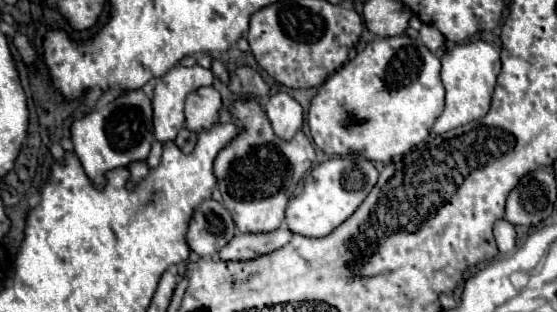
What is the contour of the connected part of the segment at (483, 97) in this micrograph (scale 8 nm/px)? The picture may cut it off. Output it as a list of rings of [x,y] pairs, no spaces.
[[[475,40],[475,42],[467,42],[467,44],[455,44],[449,52],[443,54],[441,64],[443,64],[441,80],[445,86],[445,110],[441,112],[441,116],[433,124],[435,134],[443,134],[443,132],[449,132],[453,128],[465,126],[471,120],[483,118],[489,112],[491,94],[493,94],[497,76],[501,72],[499,52],[483,40]]]

